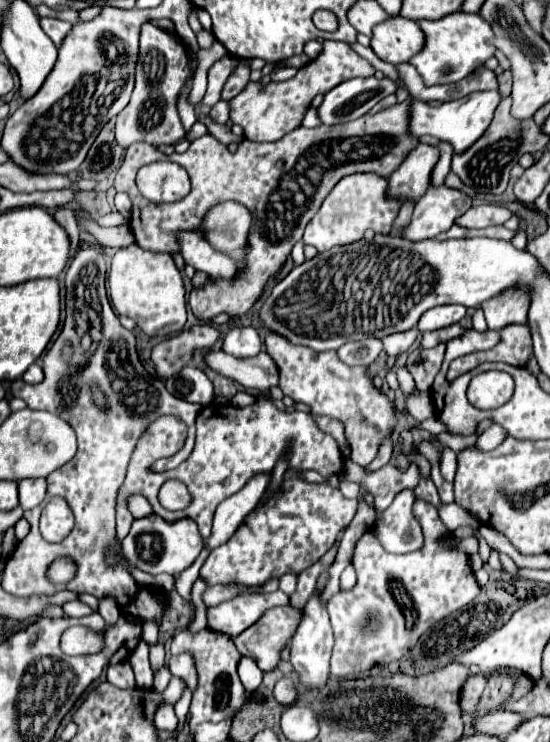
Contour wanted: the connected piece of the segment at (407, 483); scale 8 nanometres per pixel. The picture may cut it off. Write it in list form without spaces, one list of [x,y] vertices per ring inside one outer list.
[[[347,460],[339,480],[349,480],[363,486],[365,492],[373,494],[375,510],[383,512],[393,502],[397,492],[401,492],[403,488],[415,488],[419,484],[419,466],[413,464],[405,472],[401,472],[393,464],[385,464],[379,470],[369,472],[363,466],[357,466],[351,460]]]

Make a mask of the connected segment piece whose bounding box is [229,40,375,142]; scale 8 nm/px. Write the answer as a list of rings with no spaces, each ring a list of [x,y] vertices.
[[[323,42],[321,54],[305,64],[293,78],[285,82],[269,82],[263,86],[261,82],[249,82],[247,88],[235,96],[229,106],[231,106],[231,122],[239,124],[245,130],[245,138],[253,142],[273,142],[285,136],[285,132],[291,132],[293,128],[301,126],[303,114],[309,108],[311,100],[317,94],[329,92],[329,88],[357,76],[373,76],[375,68],[361,58],[349,44],[345,42]]]

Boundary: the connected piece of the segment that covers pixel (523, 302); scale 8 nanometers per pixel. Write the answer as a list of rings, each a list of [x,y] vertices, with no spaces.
[[[507,288],[501,296],[493,296],[481,304],[489,330],[501,330],[507,324],[527,324],[525,316],[529,310],[527,288]]]

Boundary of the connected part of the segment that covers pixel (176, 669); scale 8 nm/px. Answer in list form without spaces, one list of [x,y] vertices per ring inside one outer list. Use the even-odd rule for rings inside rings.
[[[191,652],[171,656],[169,658],[169,668],[171,668],[173,676],[183,678],[187,682],[189,690],[195,692],[195,688],[197,688],[197,668],[195,668],[195,660],[193,660]]]

